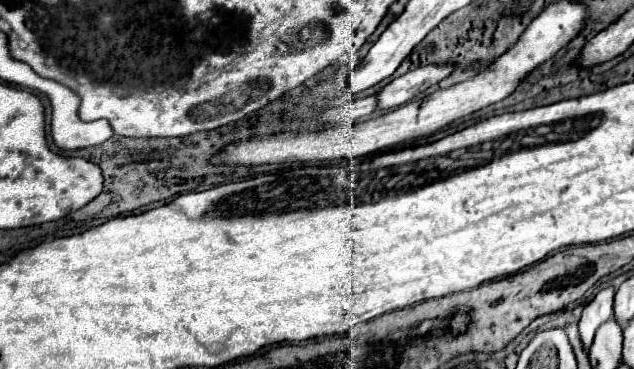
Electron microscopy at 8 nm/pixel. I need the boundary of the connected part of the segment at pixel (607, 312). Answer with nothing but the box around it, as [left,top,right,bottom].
[579,287,615,353]

